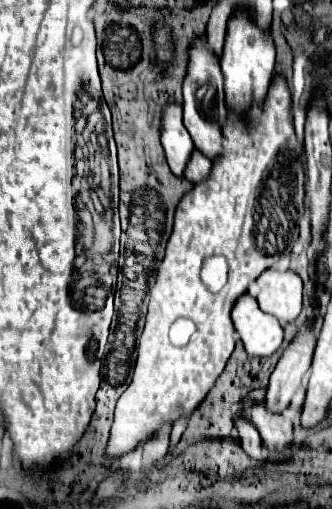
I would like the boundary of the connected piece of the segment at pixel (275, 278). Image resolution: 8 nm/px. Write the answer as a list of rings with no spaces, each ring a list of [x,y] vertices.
[[[267,269],[257,279],[259,307],[273,315],[281,327],[293,323],[303,309],[303,283],[293,271]]]

